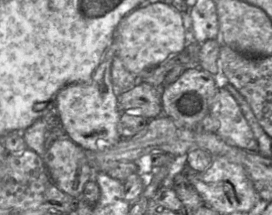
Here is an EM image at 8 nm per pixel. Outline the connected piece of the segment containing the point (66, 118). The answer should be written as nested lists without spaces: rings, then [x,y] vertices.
[[[103,56],[102,62],[89,81],[65,86],[56,96],[61,125],[67,136],[87,152],[102,151],[121,140],[118,124],[122,111],[119,97],[113,88],[112,62],[112,59],[104,59]]]

